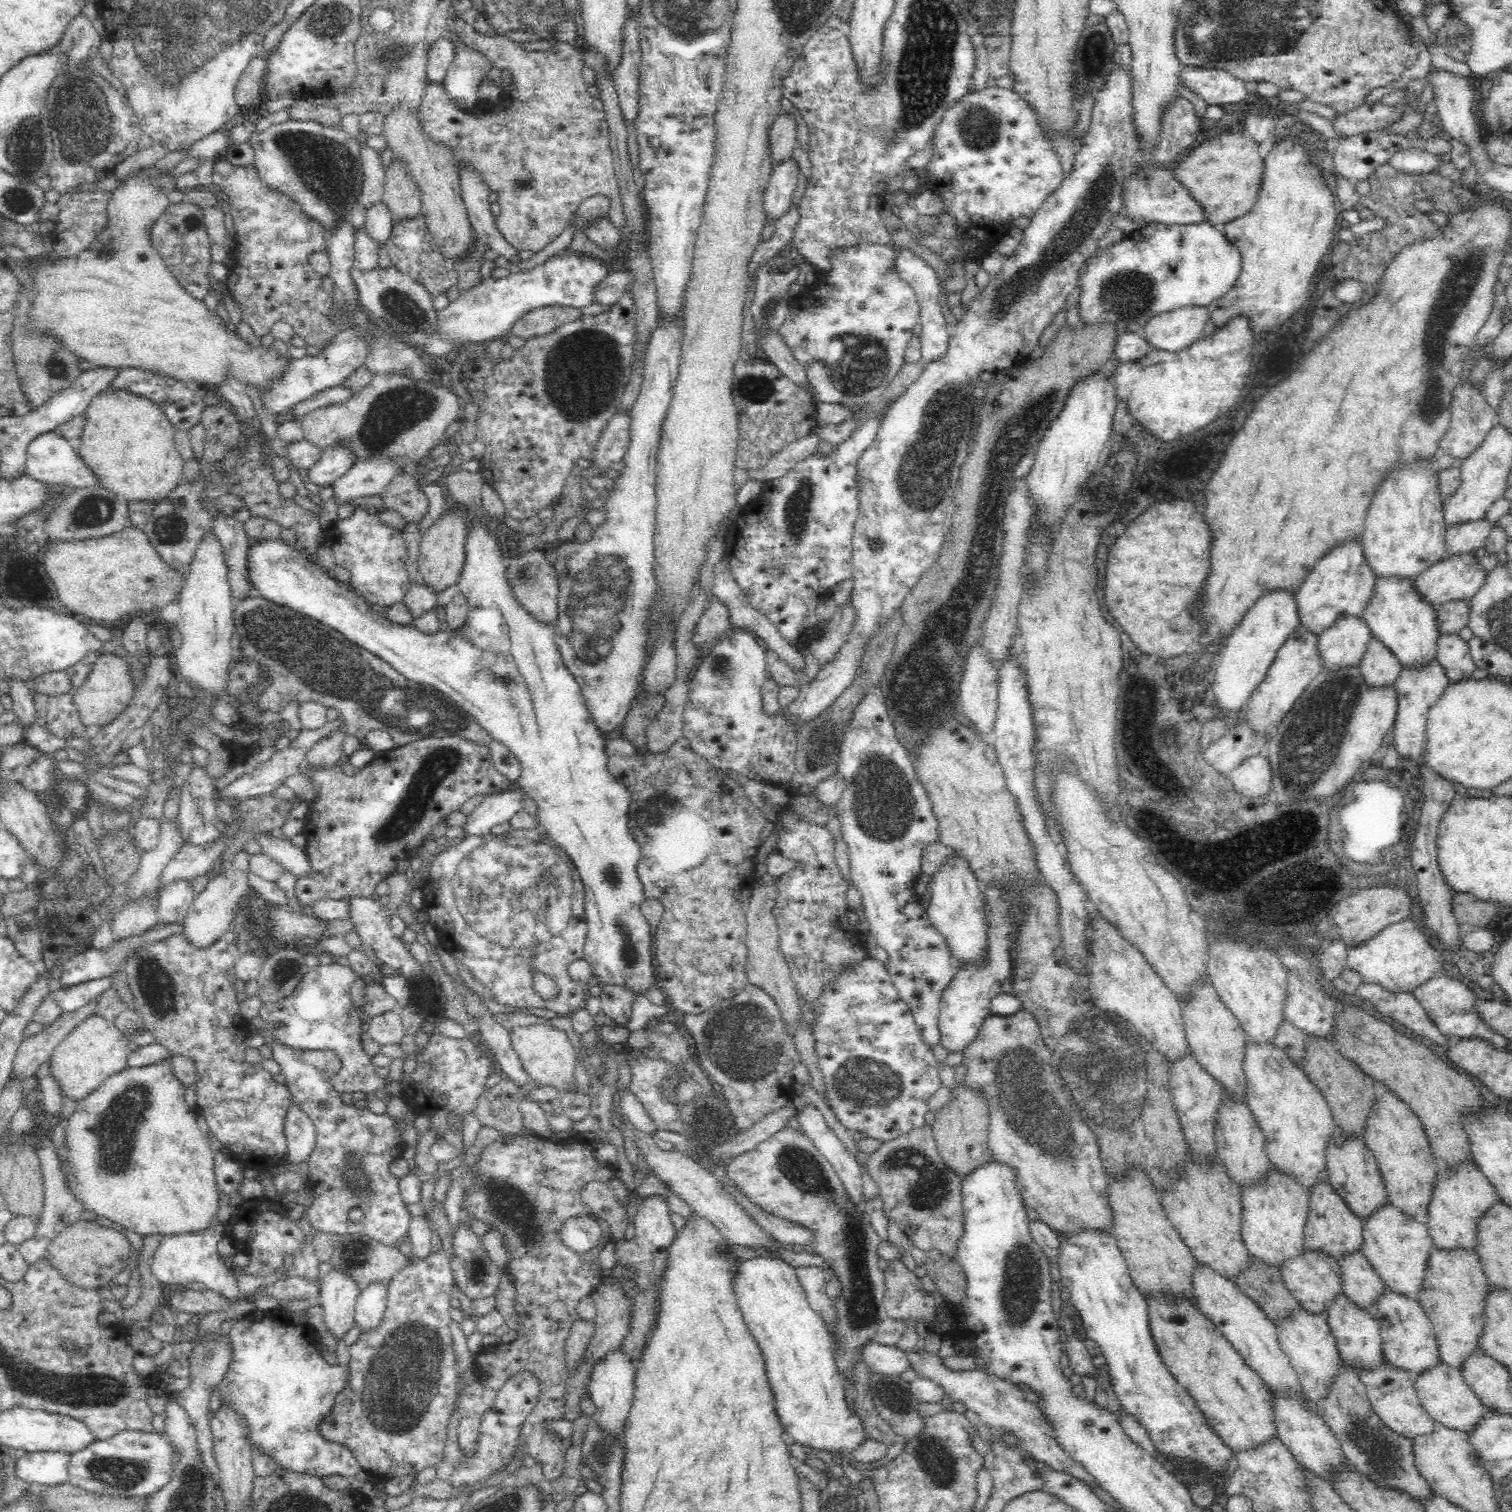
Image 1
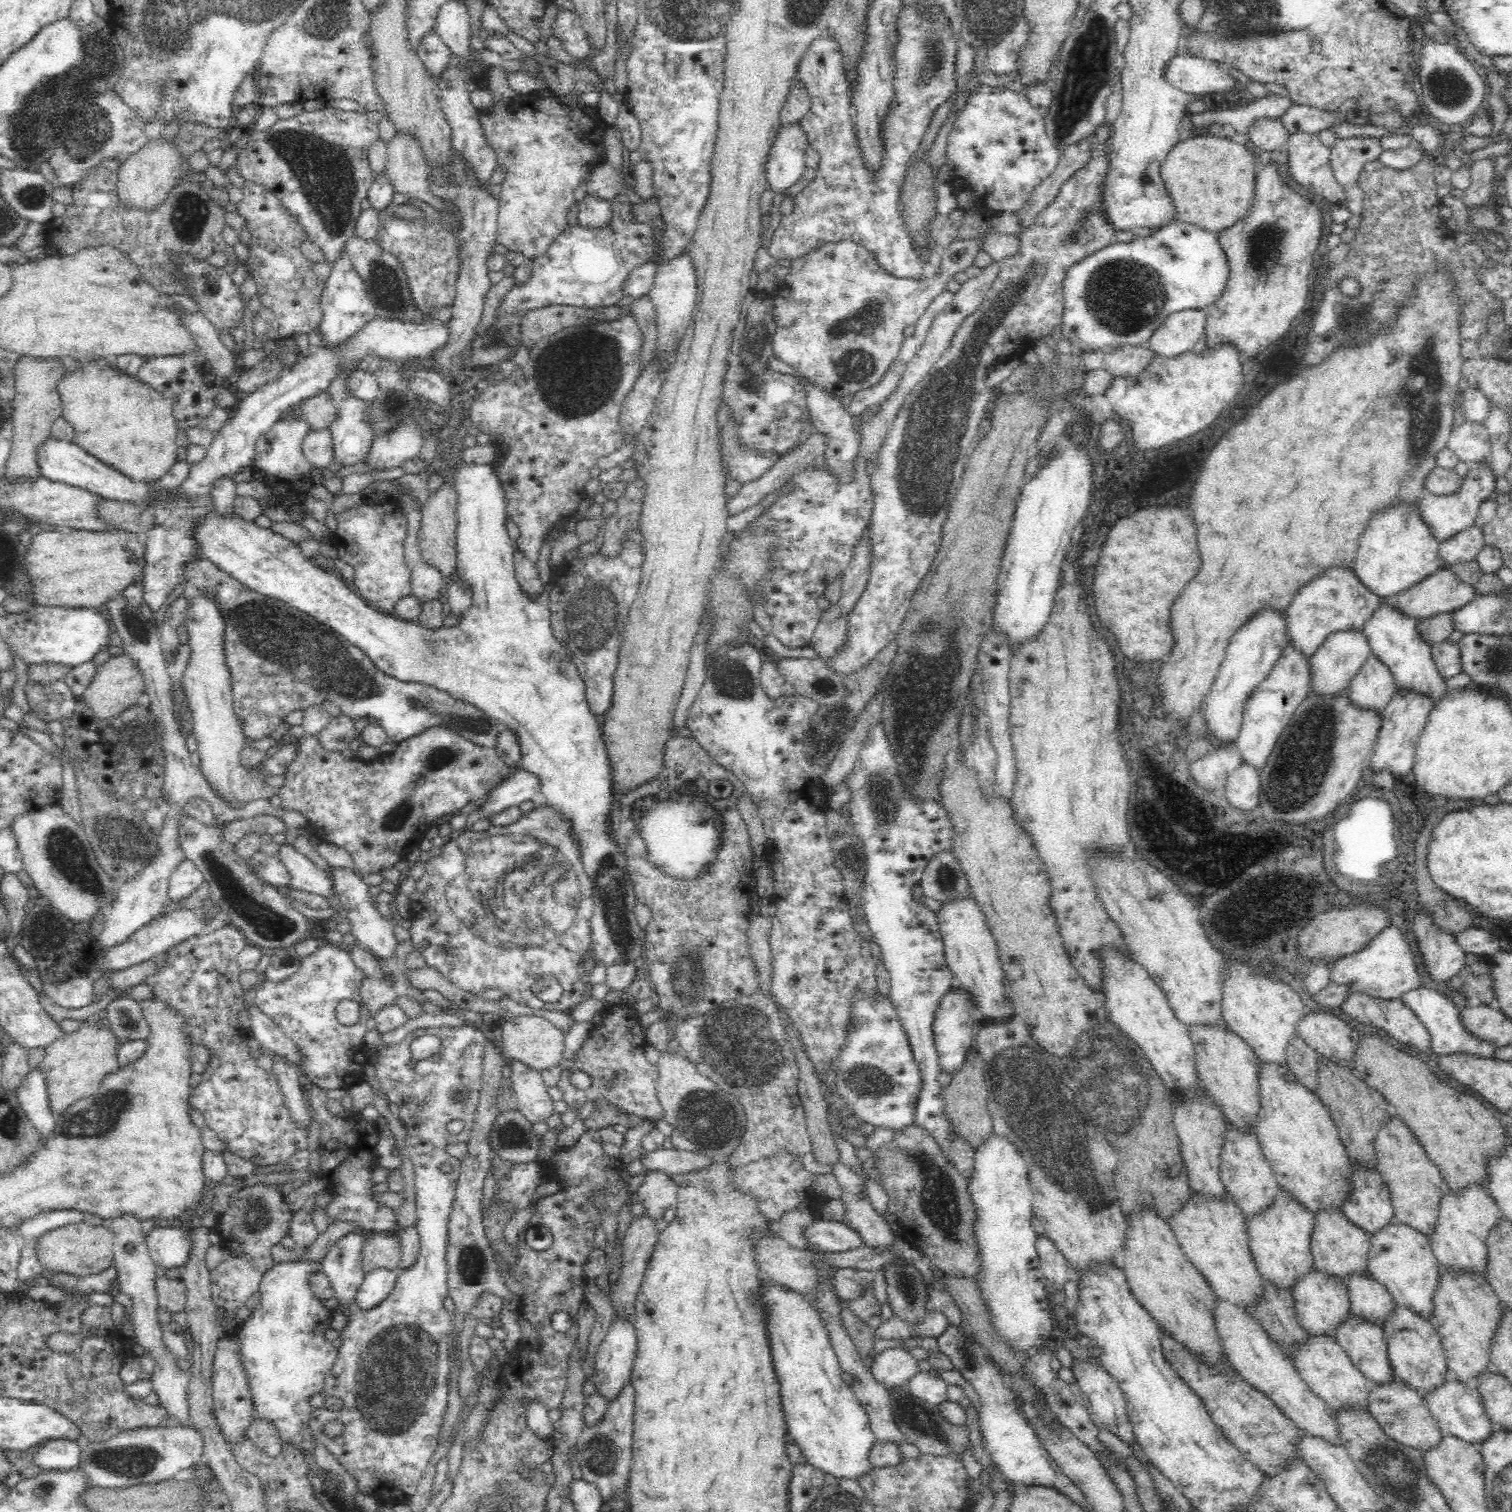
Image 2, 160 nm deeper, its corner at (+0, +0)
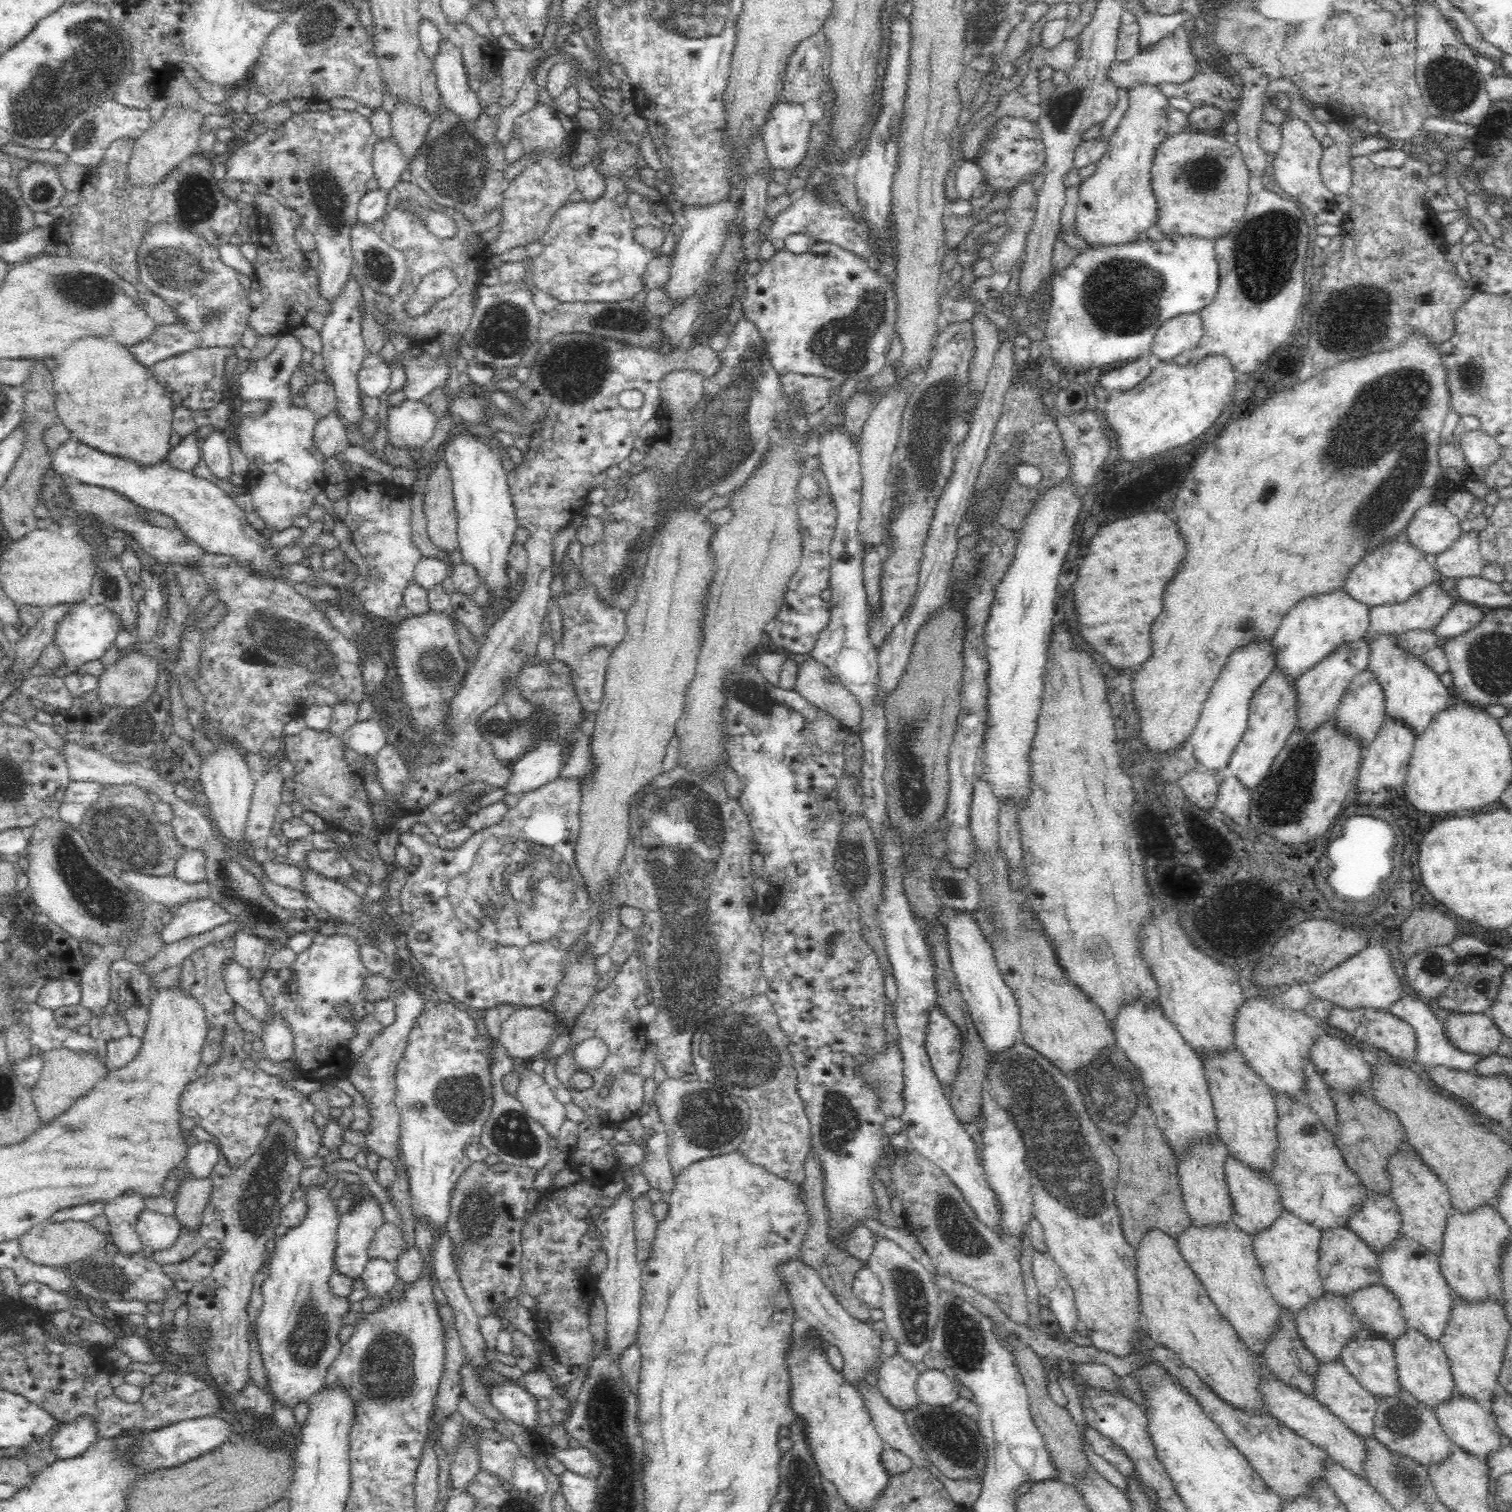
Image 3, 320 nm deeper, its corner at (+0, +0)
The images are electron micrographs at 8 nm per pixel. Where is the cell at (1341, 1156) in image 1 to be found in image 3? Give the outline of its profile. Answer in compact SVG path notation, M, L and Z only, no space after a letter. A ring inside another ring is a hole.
M1369 1190L1359 1207L1350 1211L1353 1213L1347 1216L1345 1224L1375 1252L1400 1235L1399 1210L1389 1194Z

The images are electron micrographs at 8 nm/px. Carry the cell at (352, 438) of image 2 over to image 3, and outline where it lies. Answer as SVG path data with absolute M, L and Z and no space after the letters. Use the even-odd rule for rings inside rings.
M350 273L340 290L329 300L330 312L324 318L320 336L322 340L321 357L323 360L322 373L326 375L326 382L334 389L336 395L336 408L333 413L347 430L348 426L354 426L354 432L361 432L362 420L366 416L362 395L357 381L362 362L368 353L362 336L362 322L364 322L364 288L360 280Z

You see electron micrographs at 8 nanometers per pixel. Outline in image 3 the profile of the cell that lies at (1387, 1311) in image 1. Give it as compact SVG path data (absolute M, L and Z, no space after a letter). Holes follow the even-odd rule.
M1407 1326L1403 1333L1391 1343L1401 1389L1412 1393L1418 1401L1431 1409L1436 1408L1442 1400L1448 1400L1455 1393L1455 1382L1450 1363L1438 1339Z

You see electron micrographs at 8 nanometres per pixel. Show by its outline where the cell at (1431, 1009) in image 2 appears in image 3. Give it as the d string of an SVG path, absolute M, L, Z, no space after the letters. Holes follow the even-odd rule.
M1404 996L1404 998L1398 999L1390 1006L1390 1012L1394 1015L1398 1015L1406 1021L1410 1021L1414 1031L1416 1031L1416 1037L1418 1040L1417 1056L1412 1063L1417 1068L1427 1068L1430 1066L1448 1066L1456 1069L1471 1069L1477 1066L1483 1060L1482 1054L1471 1054L1457 1048L1450 1037L1446 1035L1446 1027L1444 1027L1444 1021L1440 1020L1436 1014L1434 1014L1434 1003L1430 1001L1424 1001L1418 996Z

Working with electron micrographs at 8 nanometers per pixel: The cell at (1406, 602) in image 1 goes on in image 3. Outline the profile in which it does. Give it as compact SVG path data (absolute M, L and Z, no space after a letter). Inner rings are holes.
M1388 631L1374 633L1368 643L1368 669L1376 673L1378 681L1384 687L1386 716L1402 717L1419 736L1422 736L1434 713L1446 708L1452 700L1448 695L1448 687L1442 684L1439 674L1430 669L1420 655L1410 653L1406 647L1400 645L1398 635Z

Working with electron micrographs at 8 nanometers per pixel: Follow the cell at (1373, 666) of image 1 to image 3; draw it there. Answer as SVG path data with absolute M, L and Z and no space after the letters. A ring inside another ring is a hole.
M1372 669L1359 672L1343 694L1336 717L1341 732L1351 732L1367 747L1386 717L1386 695Z

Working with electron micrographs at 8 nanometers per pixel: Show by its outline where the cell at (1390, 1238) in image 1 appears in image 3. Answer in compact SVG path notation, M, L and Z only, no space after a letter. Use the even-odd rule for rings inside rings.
M1402 1234L1376 1253L1379 1278L1398 1299L1407 1326L1439 1340L1451 1309L1452 1290L1442 1274L1436 1253Z

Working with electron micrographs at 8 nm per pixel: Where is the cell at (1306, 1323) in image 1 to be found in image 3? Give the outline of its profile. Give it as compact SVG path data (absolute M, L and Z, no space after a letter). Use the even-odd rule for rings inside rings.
M1340 1358L1318 1361L1311 1382L1314 1386L1313 1396L1338 1416L1348 1428L1360 1437L1373 1435L1377 1398L1360 1385Z

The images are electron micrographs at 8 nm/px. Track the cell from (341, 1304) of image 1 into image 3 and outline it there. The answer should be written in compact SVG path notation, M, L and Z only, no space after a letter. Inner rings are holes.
M372 1197L370 1200L358 1201L358 1204L354 1204L347 1212L344 1212L340 1216L340 1220L337 1226L335 1247L332 1255L333 1269L348 1278L356 1279L362 1276L366 1264L370 1260L367 1255L370 1241L373 1239L378 1227L384 1223L385 1220L381 1215L380 1207L376 1198Z

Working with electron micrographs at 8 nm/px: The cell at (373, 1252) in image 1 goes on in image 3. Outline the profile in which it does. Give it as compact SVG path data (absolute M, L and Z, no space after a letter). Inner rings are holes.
M382 1223L375 1232L373 1239L370 1241L370 1246L367 1250L367 1255L370 1259L384 1259L394 1264L402 1248L405 1246L402 1239L402 1233L397 1226Z

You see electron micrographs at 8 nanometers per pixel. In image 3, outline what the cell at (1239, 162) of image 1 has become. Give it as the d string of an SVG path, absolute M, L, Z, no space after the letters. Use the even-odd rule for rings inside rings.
M1194 130L1166 138L1154 154L1151 173L1158 201L1156 226L1165 235L1177 232L1214 240L1227 236L1242 220L1255 185L1234 141Z

